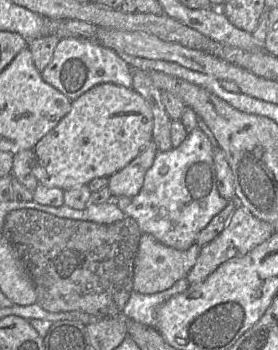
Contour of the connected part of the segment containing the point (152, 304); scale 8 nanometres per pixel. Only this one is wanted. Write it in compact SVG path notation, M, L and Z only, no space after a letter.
M186 278L175 282L169 289L155 294L141 294L132 290L122 315L127 320L139 322L148 327L155 327L156 312L172 296L182 293L189 286Z

